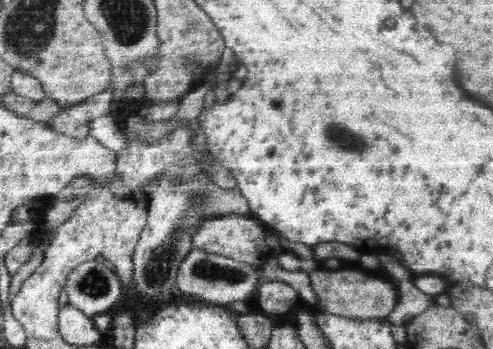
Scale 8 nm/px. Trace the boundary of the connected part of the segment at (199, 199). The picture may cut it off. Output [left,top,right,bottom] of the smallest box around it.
[132,116,250,304]

